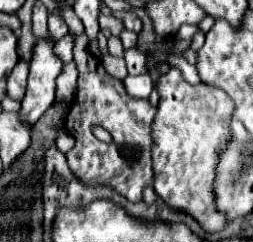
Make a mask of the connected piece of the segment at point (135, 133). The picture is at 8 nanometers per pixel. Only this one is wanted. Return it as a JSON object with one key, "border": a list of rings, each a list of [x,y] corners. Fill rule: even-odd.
{"border":[[[86,33],[74,35],[74,61],[78,67],[78,91],[70,103],[66,129],[76,139],[76,145],[66,153],[72,173],[84,185],[112,185],[116,193],[132,203],[142,201],[142,191],[152,183],[152,119],[156,107],[148,99],[134,99],[126,93],[124,81],[106,73],[100,59],[88,51]],[[100,125],[112,135],[110,143],[94,137],[92,127]]]}

